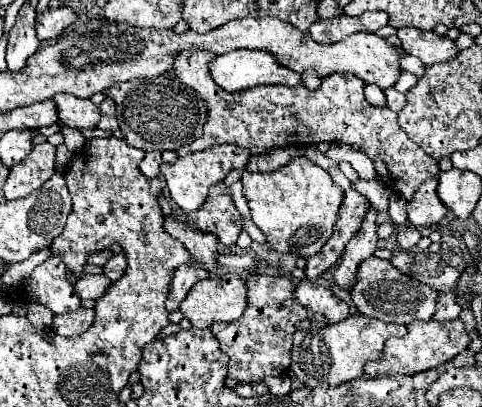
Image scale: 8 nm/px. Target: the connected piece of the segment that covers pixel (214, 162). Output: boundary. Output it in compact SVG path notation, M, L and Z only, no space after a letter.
M219 144L201 152L191 152L183 158L177 158L175 162L167 162L161 166L161 174L167 182L169 188L169 196L173 198L173 202L183 210L183 212L193 212L199 210L207 198L207 190L213 184L219 184L231 170L235 168L245 168L249 162L251 154L247 150L243 150L241 146L235 144Z

